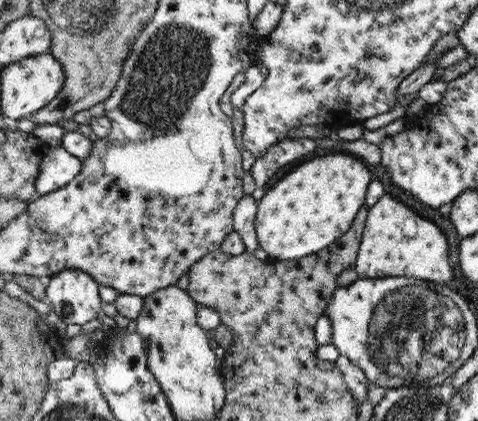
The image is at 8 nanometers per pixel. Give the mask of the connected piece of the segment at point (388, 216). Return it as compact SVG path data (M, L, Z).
M385 194L370 209L364 237L360 241L357 261L353 269L362 279L406 276L426 279L427 282L449 283L452 281L452 267L448 263L448 241L438 225L428 218L416 215L406 205L400 205L396 198Z

